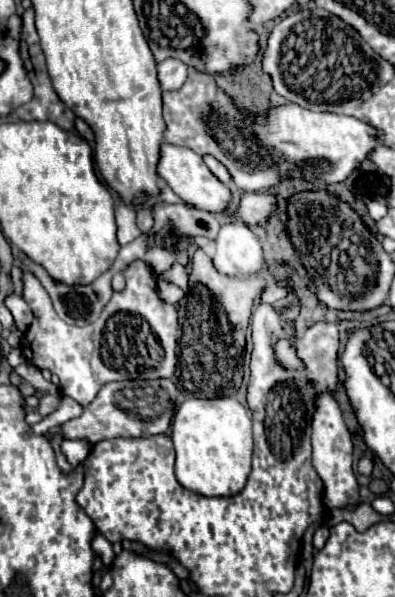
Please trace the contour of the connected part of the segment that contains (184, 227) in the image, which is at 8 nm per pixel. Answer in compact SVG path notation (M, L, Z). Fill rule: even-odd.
M178 203L178 205L158 205L156 213L154 213L154 227L150 231L150 235L160 233L170 221L170 227L176 229L178 233L196 237L208 237L210 241L214 241L218 237L218 229L220 229L220 221L216 219L216 215L208 213L208 211L200 211L200 209L192 209L186 203Z

